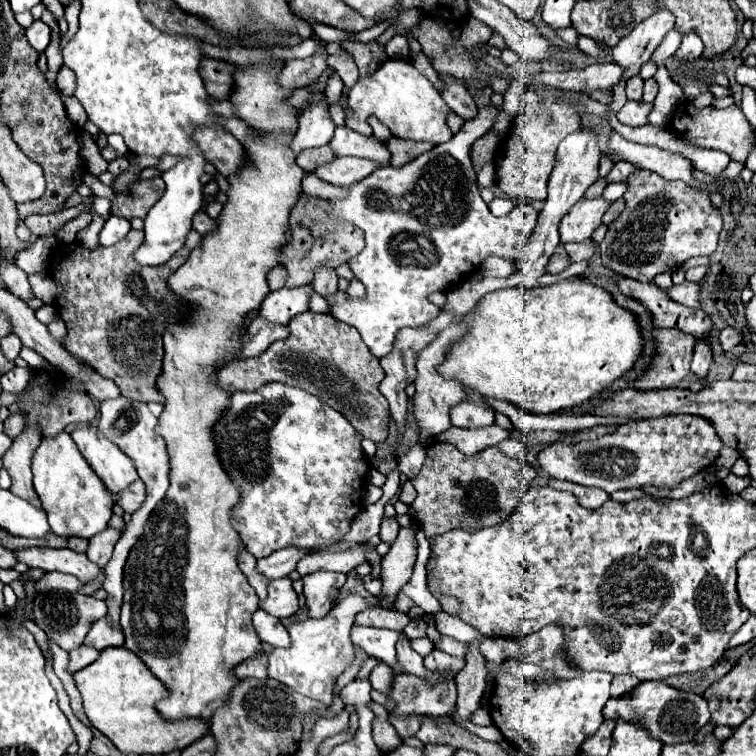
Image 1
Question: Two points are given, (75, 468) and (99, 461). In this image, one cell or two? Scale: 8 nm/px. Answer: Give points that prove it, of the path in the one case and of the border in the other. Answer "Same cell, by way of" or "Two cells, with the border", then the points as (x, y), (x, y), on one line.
Two cells, with the border (77, 448), (77, 451), (80, 451), (80, 454), (84, 457), (85, 463), (89, 464), (89, 467), (96, 472), (101, 481)

